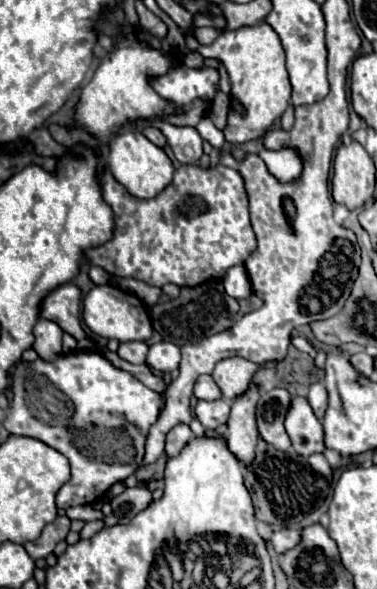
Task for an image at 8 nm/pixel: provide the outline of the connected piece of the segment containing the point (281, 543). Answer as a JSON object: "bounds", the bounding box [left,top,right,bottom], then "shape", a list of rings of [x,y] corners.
{"bounds":[272,528,300,554],"shape":[[[284,528],[284,530],[276,530],[272,532],[272,546],[278,554],[294,548],[298,542],[300,542],[300,532],[298,530],[290,530],[290,528]]]}

